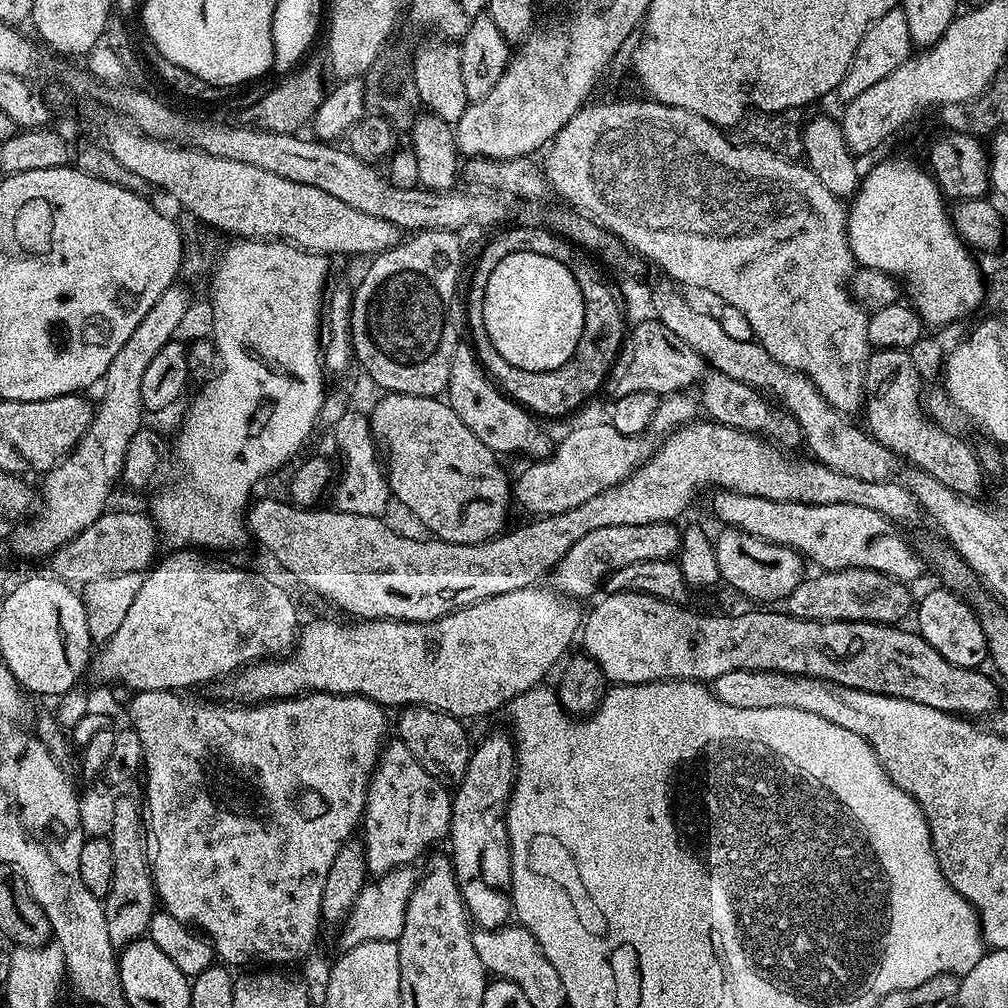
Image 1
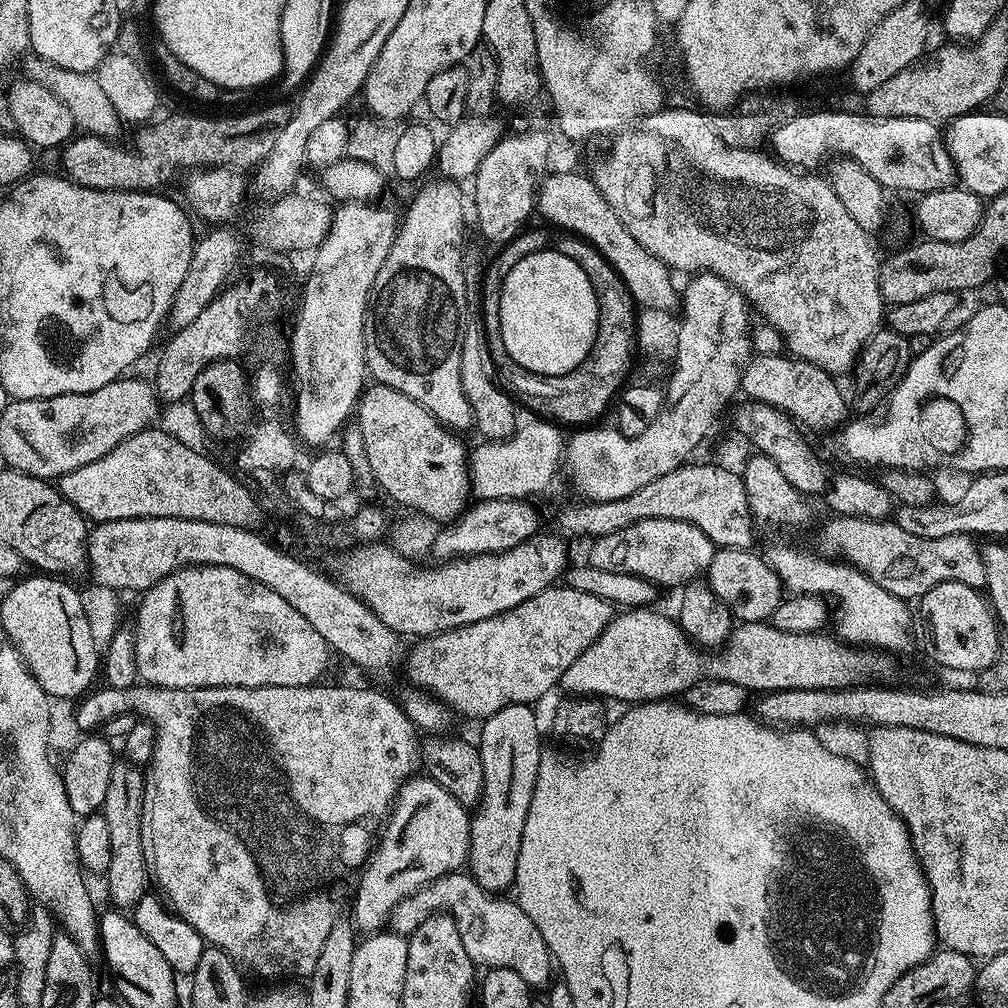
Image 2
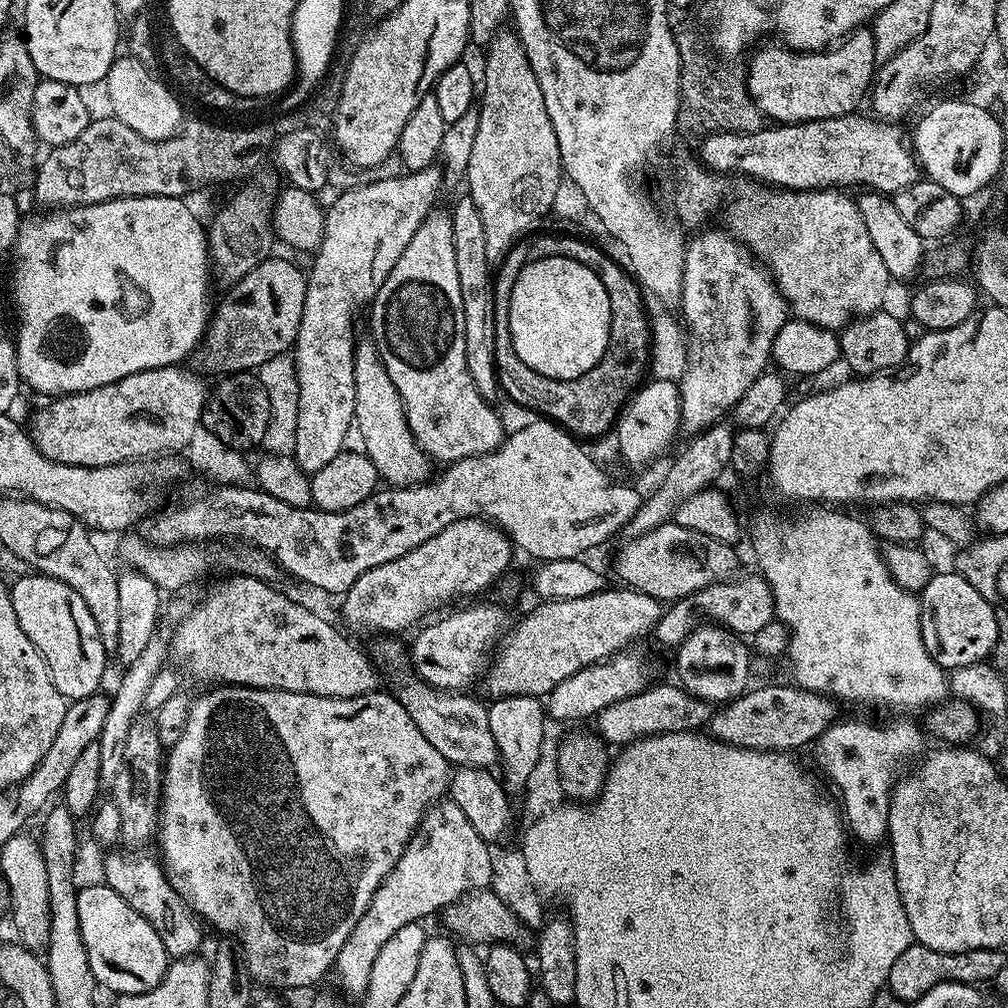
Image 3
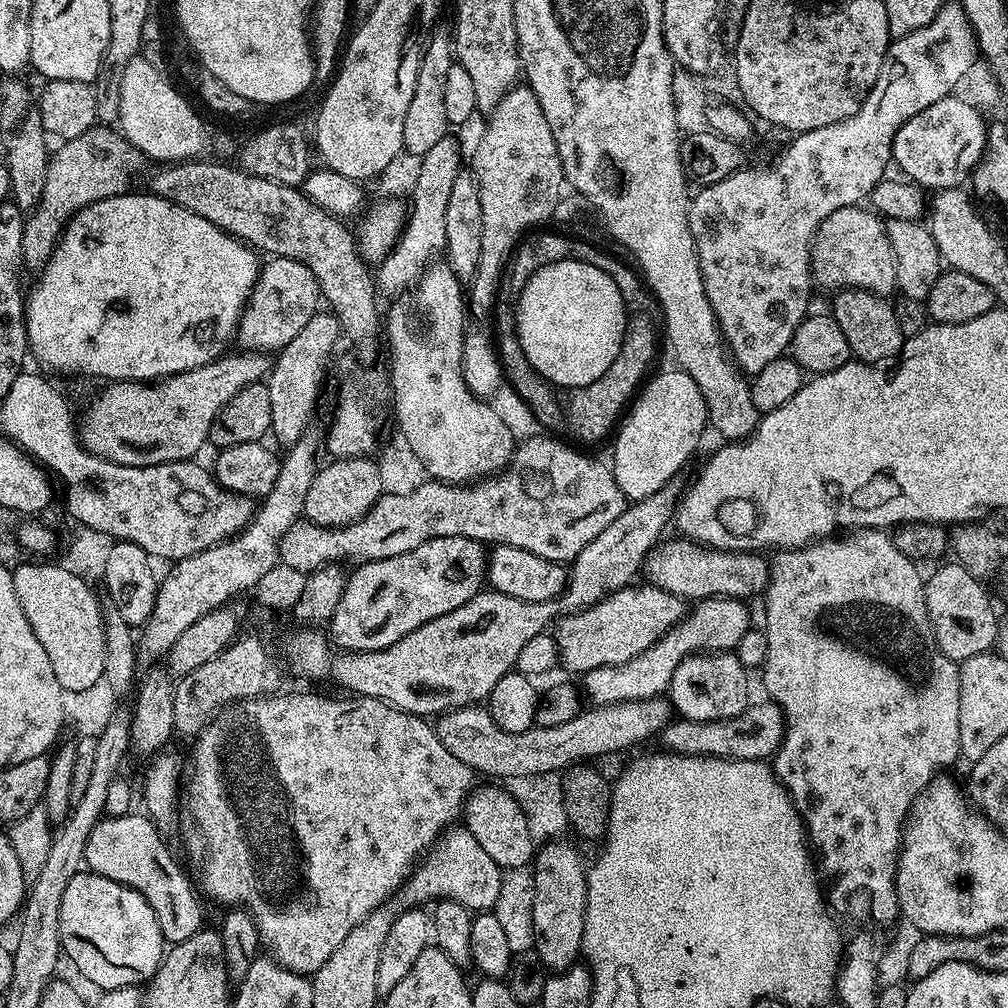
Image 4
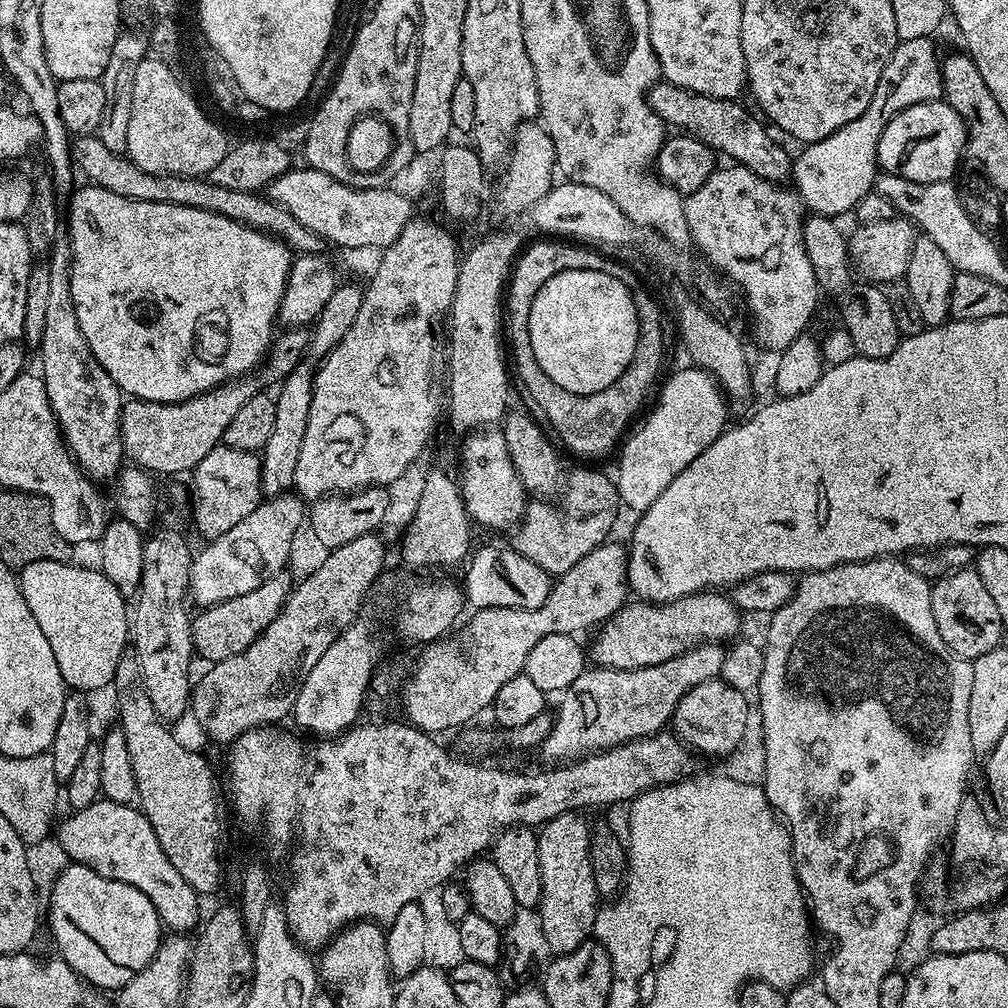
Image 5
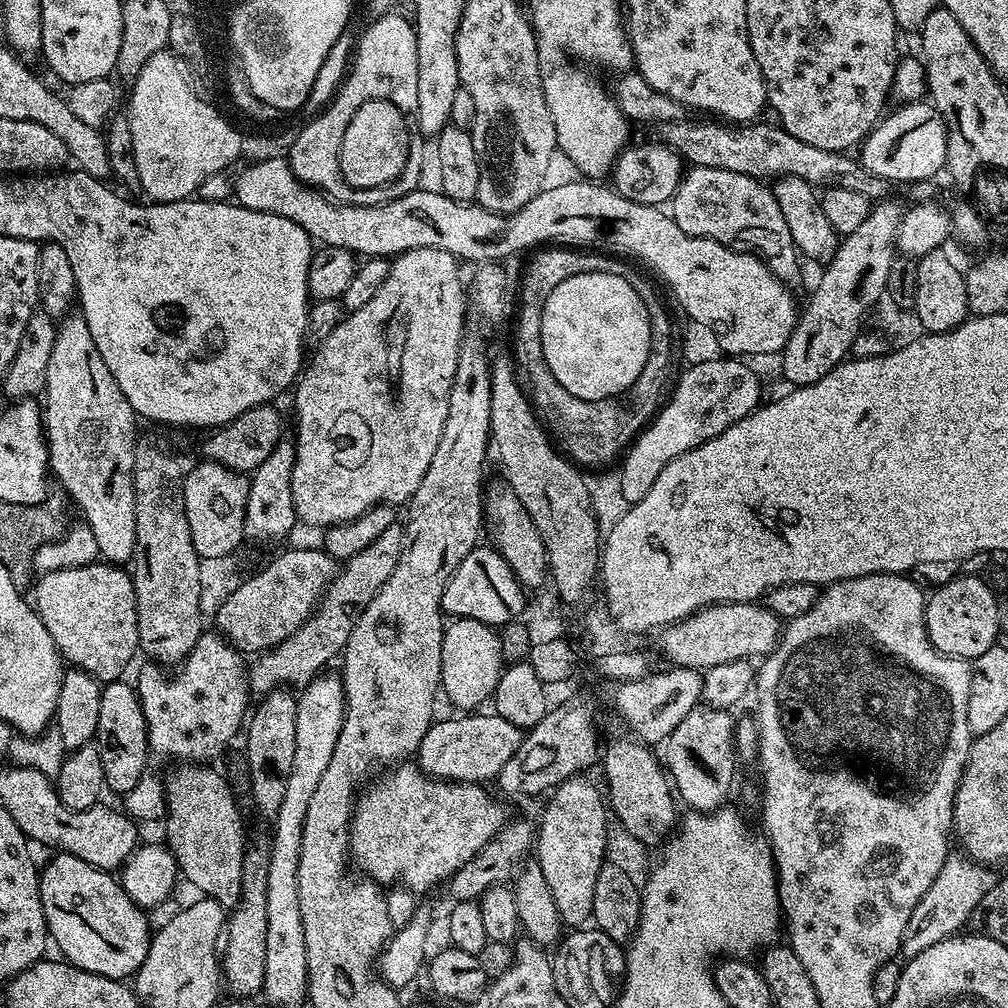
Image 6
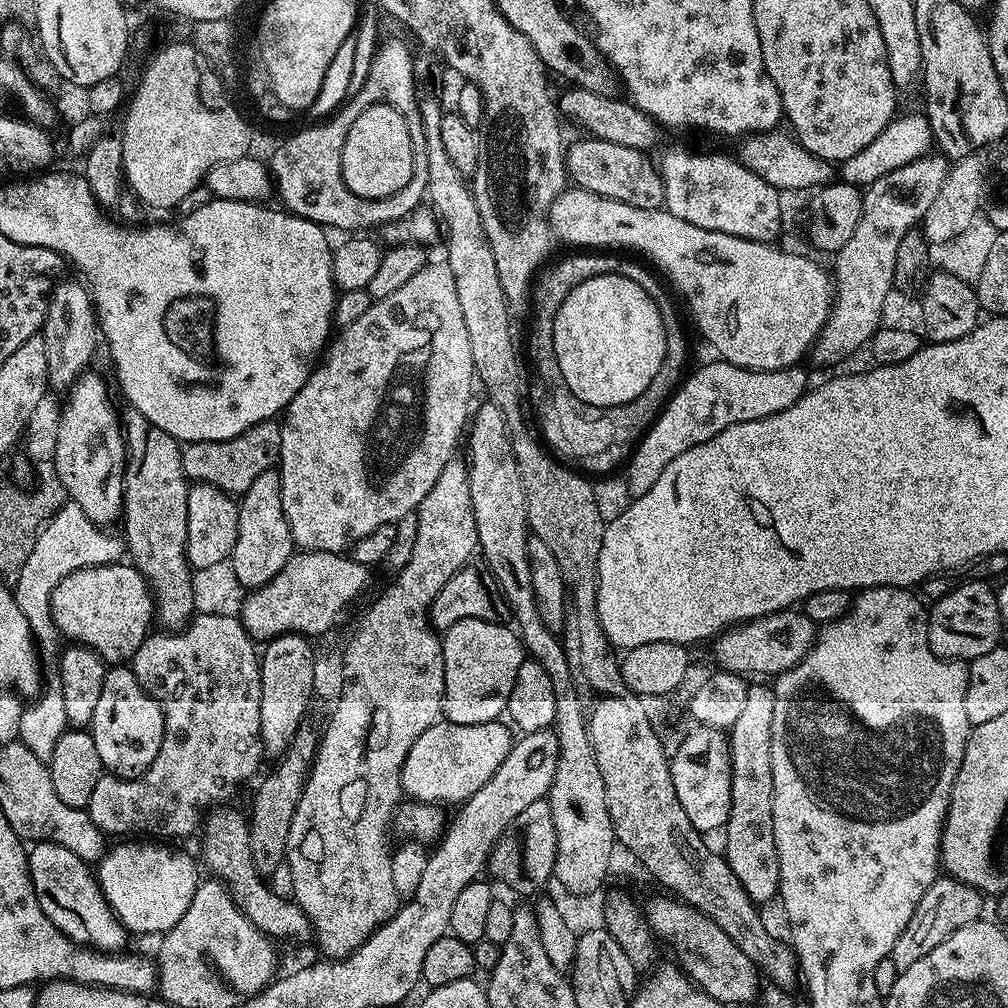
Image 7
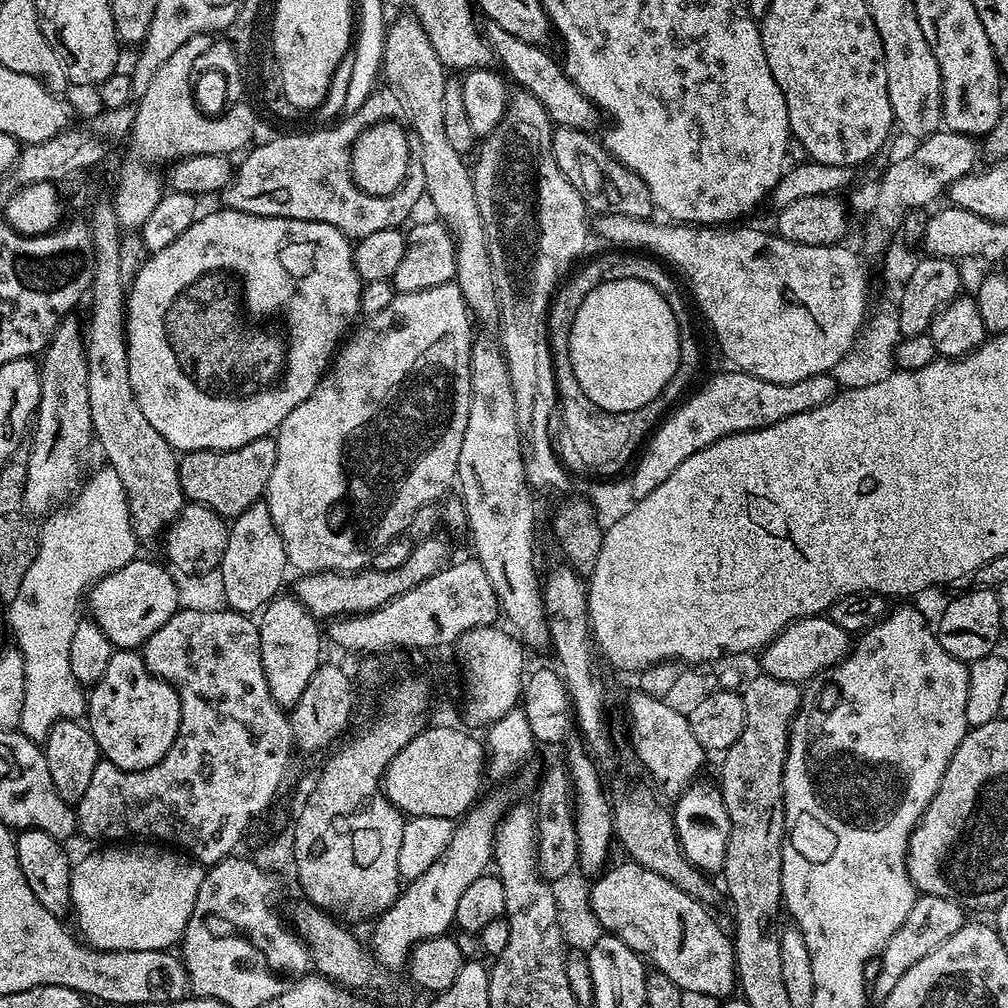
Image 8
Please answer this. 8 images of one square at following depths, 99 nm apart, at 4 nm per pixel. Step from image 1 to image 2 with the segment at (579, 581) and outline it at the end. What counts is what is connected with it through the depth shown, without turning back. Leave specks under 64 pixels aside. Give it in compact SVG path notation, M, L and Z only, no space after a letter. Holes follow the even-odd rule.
M646 518L626 526L622 530L614 530L612 534L595 537L591 541L592 549L586 556L587 563L598 566L598 570L614 570L618 574L634 574L638 578L646 578L653 584L664 588L676 588L695 581L707 573L710 562L718 550L698 526L690 526L690 522L682 522L674 518Z

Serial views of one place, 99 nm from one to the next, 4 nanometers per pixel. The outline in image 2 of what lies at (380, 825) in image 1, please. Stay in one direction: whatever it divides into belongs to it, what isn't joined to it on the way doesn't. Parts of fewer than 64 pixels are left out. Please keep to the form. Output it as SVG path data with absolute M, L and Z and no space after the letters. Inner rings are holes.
M413 775L412 779L400 787L396 803L392 805L390 815L379 833L378 843L373 847L372 855L368 857L359 873L361 876L356 884L356 897L352 900L351 923L361 933L378 933L389 923L398 902L402 902L407 896L413 896L438 878L461 871L468 862L471 825L469 809L462 802L458 802L454 794L438 786L438 782L434 782L427 775Z

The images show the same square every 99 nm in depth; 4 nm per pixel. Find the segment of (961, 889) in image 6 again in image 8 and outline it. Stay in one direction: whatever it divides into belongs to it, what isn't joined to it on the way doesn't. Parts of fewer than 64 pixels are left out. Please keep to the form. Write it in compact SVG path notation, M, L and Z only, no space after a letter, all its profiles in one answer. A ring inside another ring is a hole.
M917 895L906 922L902 922L900 929L892 935L890 942L886 942L883 952L879 955L882 960L882 970L879 971L878 978L870 981L871 999L876 1002L884 1000L886 994L890 994L890 990L894 990L898 978L902 978L902 974L906 974L906 970L910 970L910 966L914 966L914 962L926 958L926 954L930 954L935 948L942 946L942 942L946 942L946 938L958 934L958 930L966 922L964 915L966 915L965 909L957 900Z

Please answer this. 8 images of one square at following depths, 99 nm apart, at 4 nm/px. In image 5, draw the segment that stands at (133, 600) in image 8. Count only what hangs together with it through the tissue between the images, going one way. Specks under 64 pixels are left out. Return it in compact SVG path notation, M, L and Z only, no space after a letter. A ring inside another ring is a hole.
M39 560L19 569L18 579L30 614L34 614L42 634L46 634L46 642L50 642L50 650L54 650L65 685L77 693L89 694L111 685L118 662L130 644L130 608L124 605L126 597L119 592L118 586L99 567L84 567L88 568L79 568L76 562Z

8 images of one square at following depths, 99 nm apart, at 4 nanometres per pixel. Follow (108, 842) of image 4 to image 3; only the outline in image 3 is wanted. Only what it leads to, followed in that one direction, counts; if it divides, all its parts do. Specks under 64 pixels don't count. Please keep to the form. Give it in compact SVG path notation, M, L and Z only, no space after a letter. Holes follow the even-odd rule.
M112 850L107 853L104 860L103 883L109 884L150 926L154 926L158 938L162 938L162 946L166 946L169 957L183 958L195 956L201 950L200 943L204 940L205 929L201 921L197 919L186 901L170 886L168 873L164 871L164 865L155 855L143 856L140 850Z

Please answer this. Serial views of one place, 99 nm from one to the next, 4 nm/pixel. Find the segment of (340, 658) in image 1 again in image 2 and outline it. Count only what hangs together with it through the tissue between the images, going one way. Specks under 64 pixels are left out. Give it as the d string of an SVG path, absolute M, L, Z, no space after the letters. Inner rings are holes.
M553 586L542 590L542 594L534 594L534 598L526 598L522 606L514 606L514 610L506 610L494 618L482 618L482 622L417 639L413 643L416 645L406 652L408 676L412 679L409 681L448 705L453 713L461 712L475 722L483 722L508 704L533 705L546 690L557 687L570 662L599 638L613 615L613 604L594 598L594 594Z

